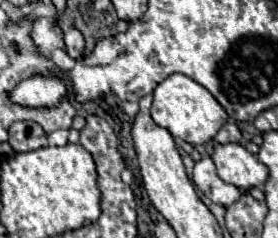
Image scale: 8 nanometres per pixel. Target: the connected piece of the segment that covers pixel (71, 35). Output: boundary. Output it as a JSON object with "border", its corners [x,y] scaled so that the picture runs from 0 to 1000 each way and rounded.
{"border":[[[234,122],[227,172],[234,172],[234,214],[241,214],[241,231],[248,231],[248,239],[284,248],[284,239],[299,231],[306,164],[299,164],[299,147],[291,147],[277,122]]]}

